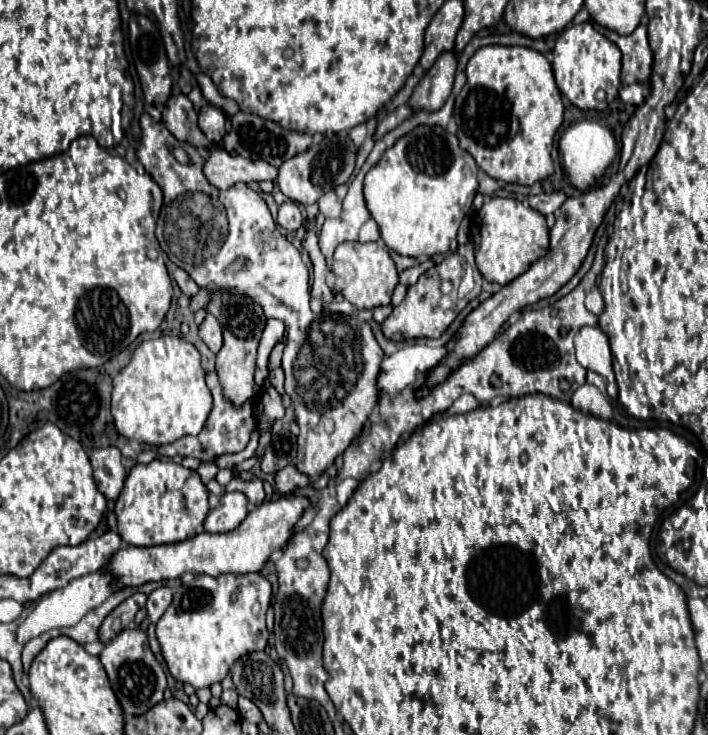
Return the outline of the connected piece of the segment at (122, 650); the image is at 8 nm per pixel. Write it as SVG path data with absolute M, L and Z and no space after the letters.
M136 626L124 628L114 640L104 646L104 650L100 652L100 662L126 716L140 716L144 714L144 710L150 710L156 702L162 700L162 694L166 690L166 672L150 650L146 630Z

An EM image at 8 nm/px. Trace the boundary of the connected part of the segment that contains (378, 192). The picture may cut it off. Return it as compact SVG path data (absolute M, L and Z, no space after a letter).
M418 126L412 132L398 138L394 146L382 154L380 162L368 170L364 178L366 208L376 220L380 228L380 238L384 240L386 248L394 250L400 256L412 258L446 254L450 242L456 238L462 218L468 214L472 200L478 192L478 171L474 158L460 148L458 138L454 134L448 134L440 126Z

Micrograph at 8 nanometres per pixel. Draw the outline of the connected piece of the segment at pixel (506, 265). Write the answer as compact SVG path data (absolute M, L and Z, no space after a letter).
M488 198L476 212L470 234L476 246L476 264L480 274L488 282L496 282L500 286L512 282L516 276L528 270L532 262L546 256L550 250L546 218L514 198Z

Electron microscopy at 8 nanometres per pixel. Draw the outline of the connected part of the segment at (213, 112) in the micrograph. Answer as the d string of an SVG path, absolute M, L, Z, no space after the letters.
M202 106L198 112L198 124L206 138L212 142L218 142L226 134L226 118L218 106Z

